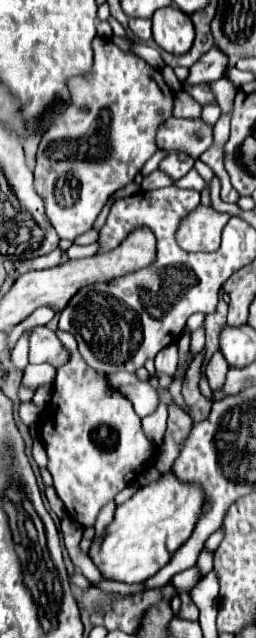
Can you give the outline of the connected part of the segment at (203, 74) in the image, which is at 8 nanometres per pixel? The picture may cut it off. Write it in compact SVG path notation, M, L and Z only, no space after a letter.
M214 44L214 48L210 48L210 52L206 52L206 56L202 56L190 68L190 76L184 84L188 86L188 84L200 84L200 82L214 82L224 76L226 66L228 66L226 54Z

